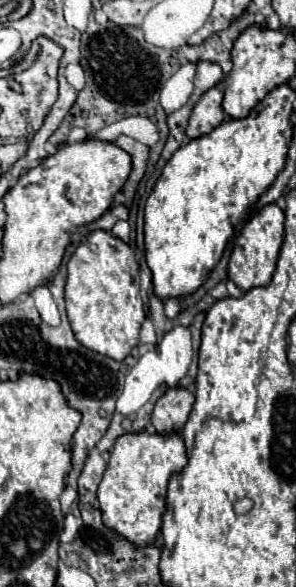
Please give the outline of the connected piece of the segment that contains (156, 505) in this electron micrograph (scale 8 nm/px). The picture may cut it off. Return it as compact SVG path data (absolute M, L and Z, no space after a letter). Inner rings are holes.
M134 433L122 435L114 449L110 451L110 461L102 483L98 485L98 503L102 511L102 521L108 529L132 541L138 549L150 545L160 533L162 513L166 509L166 487L172 473L184 469L188 463L184 441L178 433L158 435L158 433Z

